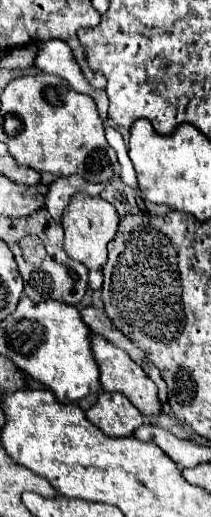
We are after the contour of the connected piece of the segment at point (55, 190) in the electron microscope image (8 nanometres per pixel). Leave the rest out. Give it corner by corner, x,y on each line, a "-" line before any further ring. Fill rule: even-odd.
78,175
58,177
46,185
48,191
44,193
44,207
50,211
50,215
54,219
60,219
60,215
66,209
66,203
70,201
72,195
86,193
86,191
90,191
90,195
98,195
106,185
108,183
86,183
84,179
78,179

